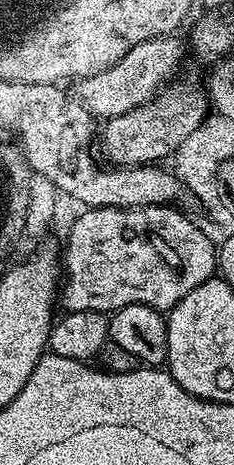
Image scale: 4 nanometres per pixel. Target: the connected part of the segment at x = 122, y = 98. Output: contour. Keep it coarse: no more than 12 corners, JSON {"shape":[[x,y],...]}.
{"shape":[[177,36],[147,39],[76,83],[94,119],[149,102],[177,70]]}

